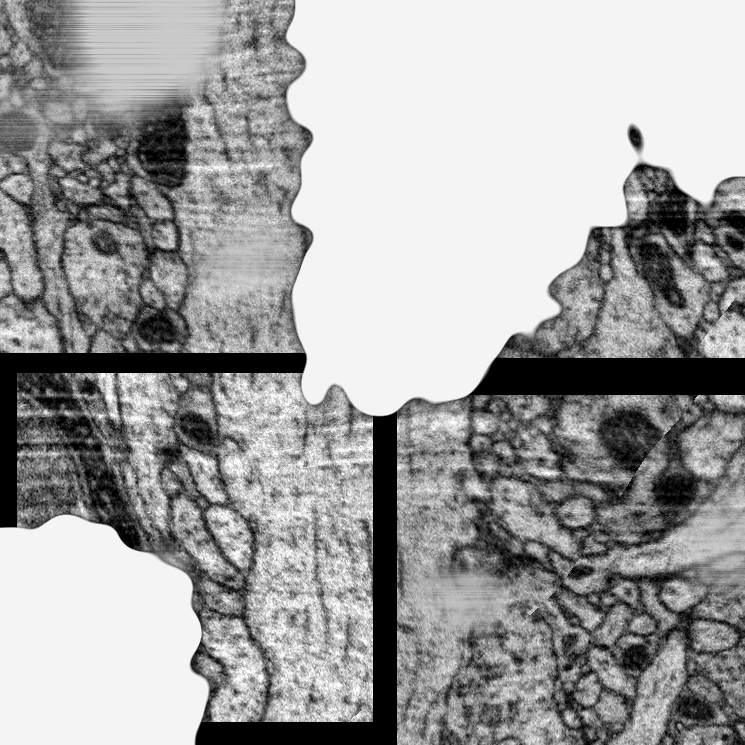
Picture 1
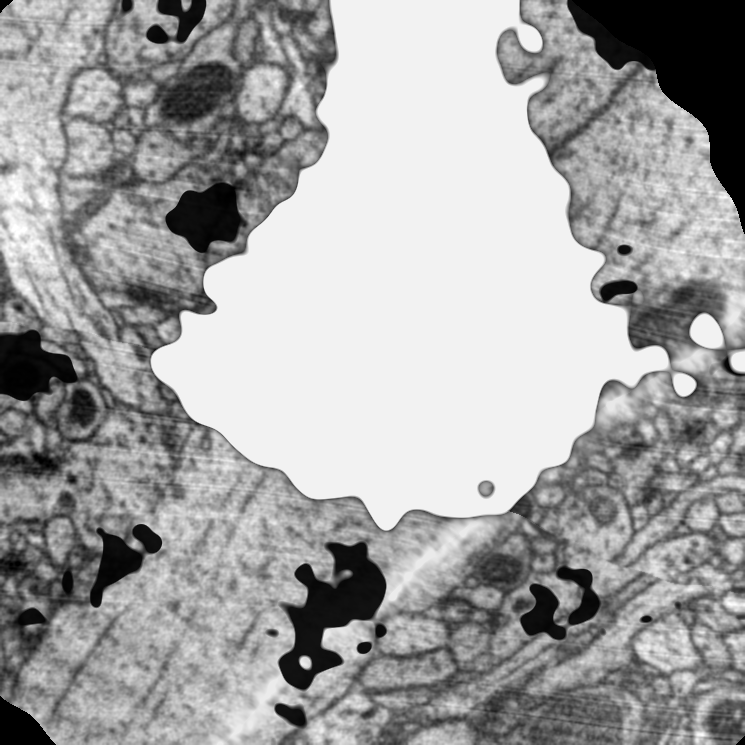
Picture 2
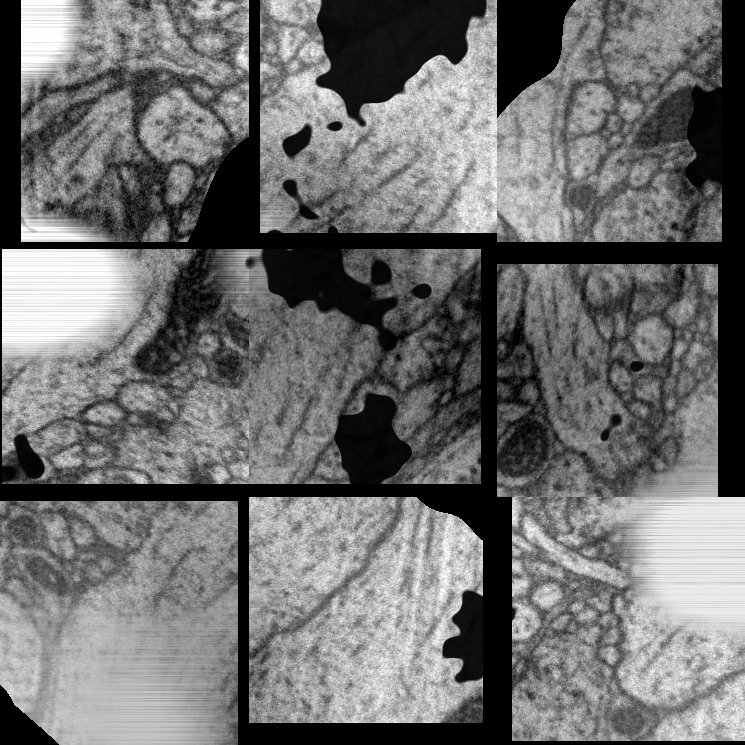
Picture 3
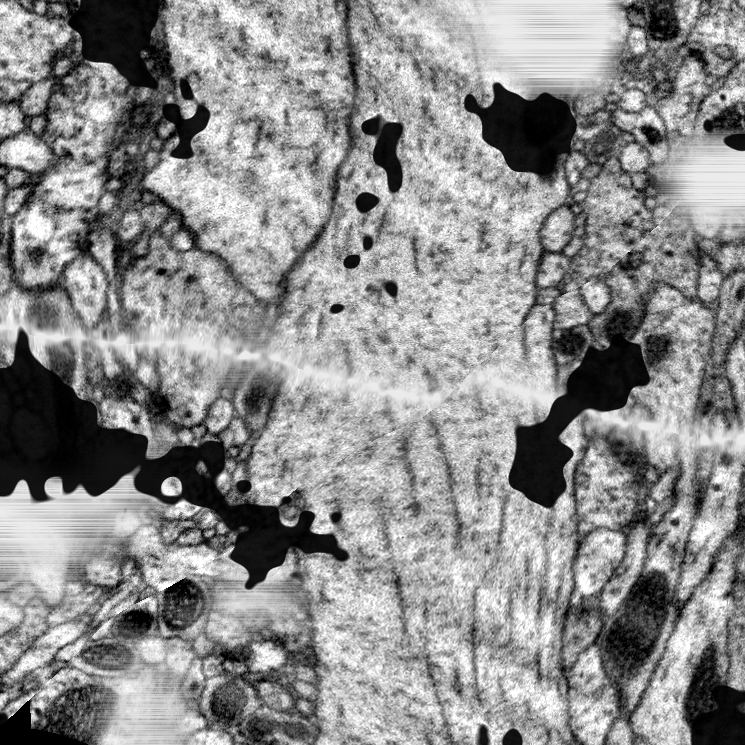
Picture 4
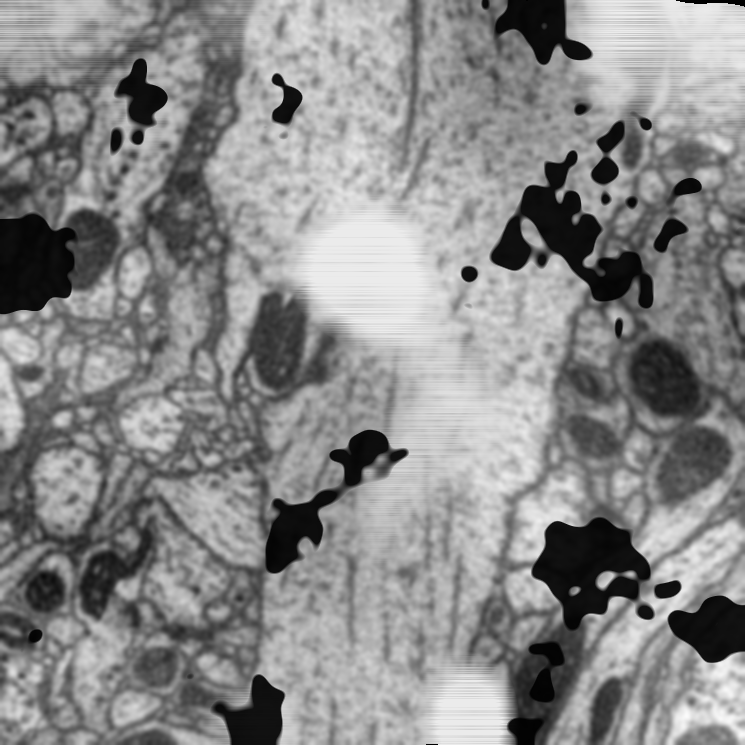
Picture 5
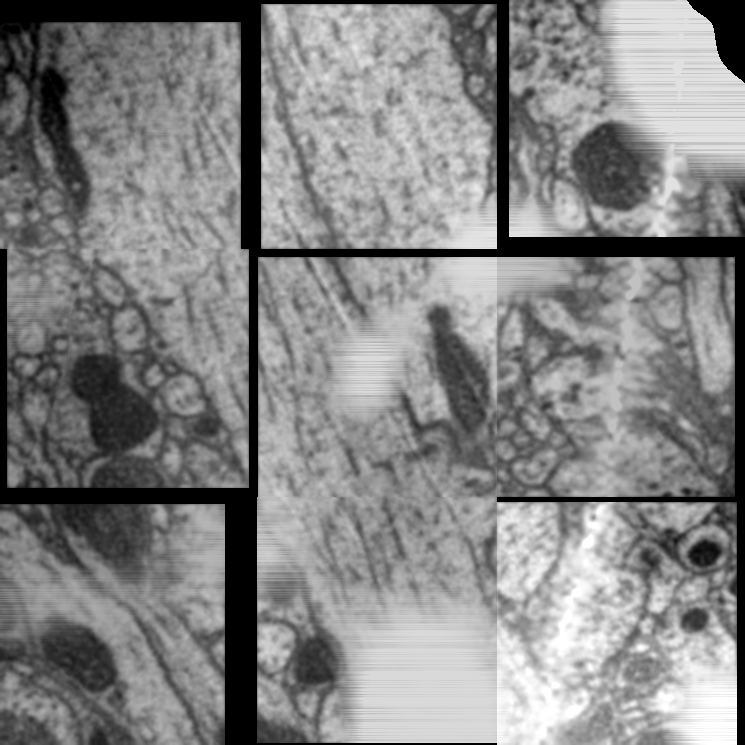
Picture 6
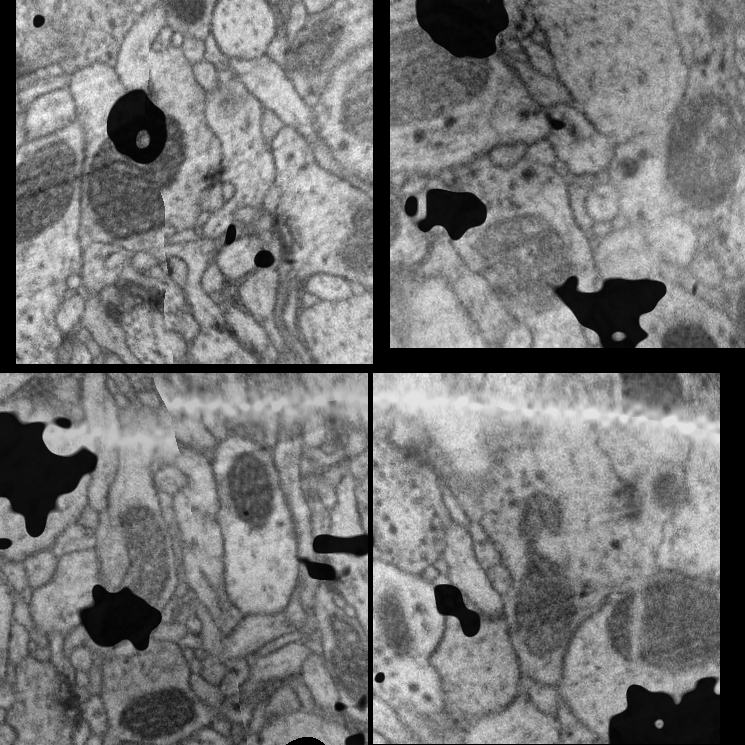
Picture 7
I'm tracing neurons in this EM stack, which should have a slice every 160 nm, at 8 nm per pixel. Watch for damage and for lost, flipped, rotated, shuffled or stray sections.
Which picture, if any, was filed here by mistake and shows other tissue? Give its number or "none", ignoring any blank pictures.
7

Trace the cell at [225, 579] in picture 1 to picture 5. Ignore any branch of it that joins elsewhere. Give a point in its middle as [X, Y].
[487, 649]

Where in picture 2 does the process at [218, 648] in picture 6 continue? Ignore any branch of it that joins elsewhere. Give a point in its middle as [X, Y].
[412, 634]

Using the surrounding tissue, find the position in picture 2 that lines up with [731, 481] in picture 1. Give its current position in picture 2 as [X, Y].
[52, 163]

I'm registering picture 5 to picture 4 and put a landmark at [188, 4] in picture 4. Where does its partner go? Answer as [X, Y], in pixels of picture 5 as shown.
[277, 4]

